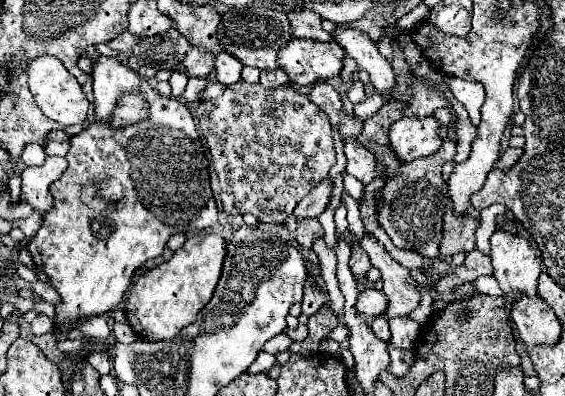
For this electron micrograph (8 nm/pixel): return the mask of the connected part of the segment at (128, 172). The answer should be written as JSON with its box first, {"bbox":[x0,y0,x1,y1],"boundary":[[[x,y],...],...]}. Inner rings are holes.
{"bbox":[28,48,218,340],"boundary":[[[86,48],[84,56],[92,58],[94,62],[94,122],[80,134],[72,136],[70,152],[66,154],[68,168],[50,186],[54,206],[44,216],[42,228],[28,244],[28,252],[34,264],[48,274],[50,284],[62,298],[62,304],[56,306],[56,316],[62,322],[62,326],[58,326],[58,340],[64,340],[64,332],[70,330],[70,324],[74,320],[114,310],[122,302],[134,272],[146,260],[160,256],[170,236],[180,232],[204,230],[218,222],[218,210],[210,188],[208,160],[188,106],[178,102],[176,98],[160,96],[150,82],[124,66],[120,58],[104,56],[96,48]],[[134,90],[140,90],[146,96],[148,118],[142,120],[142,124],[112,128],[110,122],[120,96]],[[86,186],[96,192],[90,204],[82,200],[82,192]]]}

